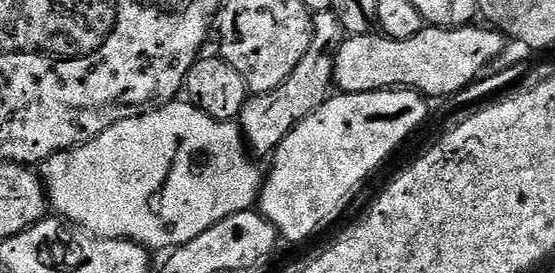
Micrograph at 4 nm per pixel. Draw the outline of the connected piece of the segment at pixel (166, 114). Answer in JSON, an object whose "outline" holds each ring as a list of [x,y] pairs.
{"outline":[[[168,101],[163,105],[153,106],[143,113],[132,113],[127,117],[121,117],[111,123],[102,134],[92,138],[89,143],[81,143],[78,147],[59,151],[56,155],[51,155],[49,159],[44,160],[42,182],[47,202],[51,210],[53,207],[57,211],[53,212],[61,220],[79,227],[81,231],[87,231],[89,235],[97,235],[100,239],[129,239],[131,243],[139,243],[140,246],[149,248],[153,252],[164,250],[167,252],[169,249],[180,247],[183,243],[189,243],[194,237],[198,237],[198,233],[204,233],[206,229],[221,223],[226,216],[239,211],[253,210],[260,192],[262,175],[261,172],[258,173],[252,168],[251,161],[253,160],[246,154],[246,144],[243,138],[236,143],[224,143],[224,139],[220,139],[220,122],[221,120],[210,117],[205,111],[198,110],[194,104],[187,101]]]}

